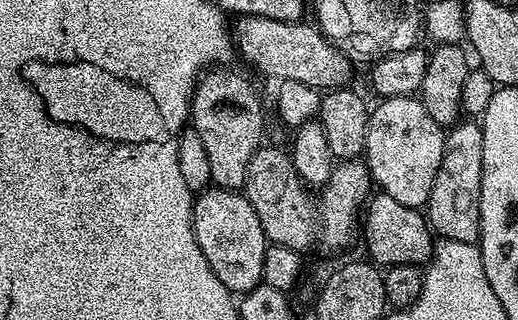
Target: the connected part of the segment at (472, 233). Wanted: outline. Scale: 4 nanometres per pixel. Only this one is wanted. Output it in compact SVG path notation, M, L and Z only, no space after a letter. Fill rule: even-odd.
M474 119L459 120L458 124L446 133L446 150L428 202L430 227L439 238L449 241L479 240L482 227L480 195L483 159L484 135L481 124Z

